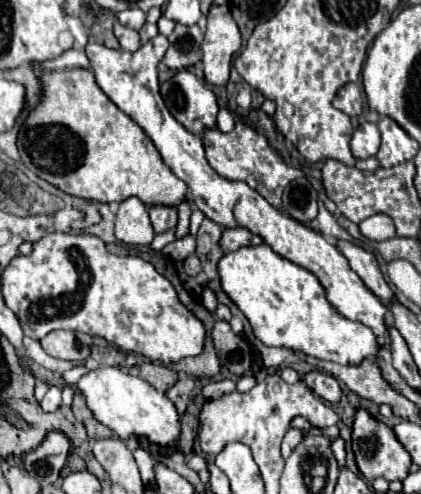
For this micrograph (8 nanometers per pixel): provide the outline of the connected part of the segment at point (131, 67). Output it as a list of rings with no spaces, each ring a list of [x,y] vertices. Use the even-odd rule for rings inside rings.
[[[157,35],[151,39],[153,43],[145,43],[135,53],[123,51],[123,49],[109,49],[105,45],[99,45],[91,41],[85,51],[91,59],[91,71],[95,73],[97,85],[103,89],[103,93],[123,111],[127,113],[153,141],[157,151],[161,153],[163,163],[181,179],[185,181],[189,189],[189,199],[197,209],[201,209],[211,221],[219,223],[221,227],[247,227],[251,233],[263,237],[263,241],[281,257],[297,263],[299,267],[311,271],[323,285],[327,301],[335,307],[337,313],[343,317],[349,317],[353,321],[359,321],[373,329],[379,349],[385,349],[387,345],[387,321],[385,313],[387,307],[365,287],[361,277],[351,271],[349,263],[341,255],[341,251],[325,241],[325,237],[311,227],[305,227],[297,223],[291,217],[285,217],[269,205],[255,189],[241,181],[227,181],[225,177],[217,175],[211,165],[205,159],[203,141],[199,135],[189,133],[165,107],[161,95],[159,95],[159,79],[157,79],[157,65],[163,59],[169,41],[165,35]]]

